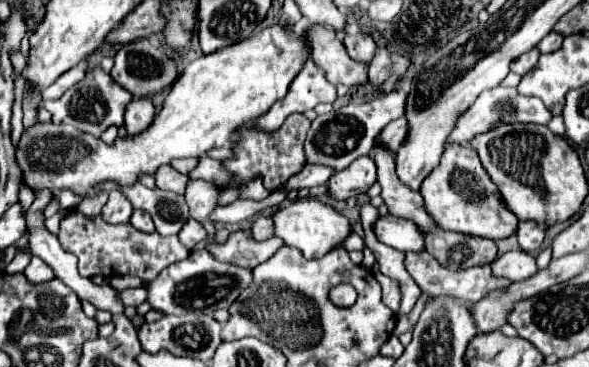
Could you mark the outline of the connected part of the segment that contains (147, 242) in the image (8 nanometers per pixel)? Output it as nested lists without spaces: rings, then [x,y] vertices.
[[[72,209],[66,213],[66,217],[60,223],[60,245],[64,251],[74,253],[78,257],[78,271],[82,277],[92,275],[138,275],[144,281],[154,281],[158,273],[168,267],[170,263],[176,263],[178,259],[186,259],[190,255],[190,249],[186,249],[178,235],[162,237],[156,231],[154,233],[142,233],[134,229],[130,223],[122,225],[110,225],[102,219],[102,215],[86,217],[78,209]]]

